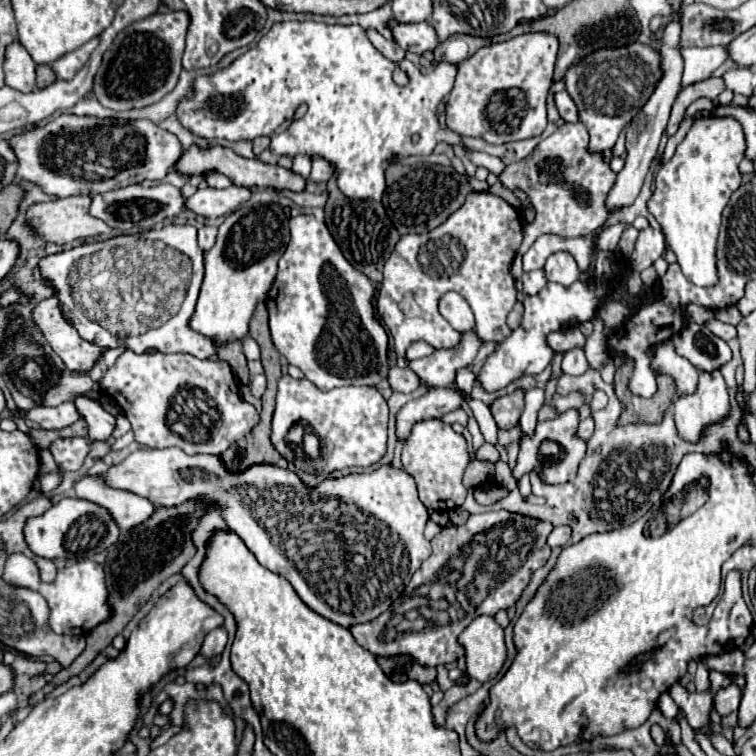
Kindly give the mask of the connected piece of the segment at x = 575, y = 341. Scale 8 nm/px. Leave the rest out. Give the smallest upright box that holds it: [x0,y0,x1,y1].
[546,326,584,352]

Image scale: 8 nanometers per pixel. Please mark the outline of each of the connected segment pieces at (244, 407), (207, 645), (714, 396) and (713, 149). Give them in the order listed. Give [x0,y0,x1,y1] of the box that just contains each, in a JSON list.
[[100,350,260,454],[200,628,228,658],[674,368,728,442],[648,116,746,286]]

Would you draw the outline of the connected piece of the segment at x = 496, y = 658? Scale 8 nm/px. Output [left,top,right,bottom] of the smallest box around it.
[458,616,506,682]

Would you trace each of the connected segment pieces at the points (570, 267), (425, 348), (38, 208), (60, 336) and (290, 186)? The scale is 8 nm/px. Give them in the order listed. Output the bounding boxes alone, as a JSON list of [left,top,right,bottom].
[[544,252,580,284],[406,342,434,362],[28,196,112,244],[34,294,104,370],[174,144,306,192]]

